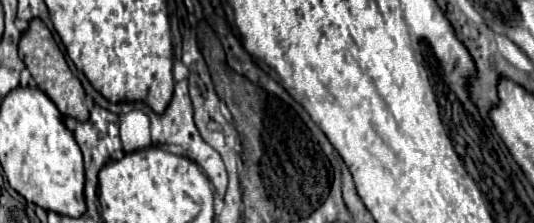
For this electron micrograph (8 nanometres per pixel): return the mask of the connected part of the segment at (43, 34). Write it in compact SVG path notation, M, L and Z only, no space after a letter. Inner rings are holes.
M33 18L29 22L29 28L23 32L23 36L19 40L19 54L21 54L21 60L25 62L25 66L29 68L33 80L37 82L37 86L55 102L55 106L59 108L59 112L63 116L77 118L79 122L85 122L89 118L89 108L85 106L85 90L83 90L79 78L75 78L71 74L63 52L59 50L57 42L53 40L49 28L41 22L41 18Z

